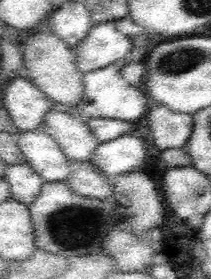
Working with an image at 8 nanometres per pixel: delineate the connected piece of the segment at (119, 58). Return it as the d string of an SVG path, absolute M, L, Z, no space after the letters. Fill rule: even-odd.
M101 22L91 28L75 50L79 70L89 74L117 62L127 62L133 50L133 38L123 36L115 22Z

